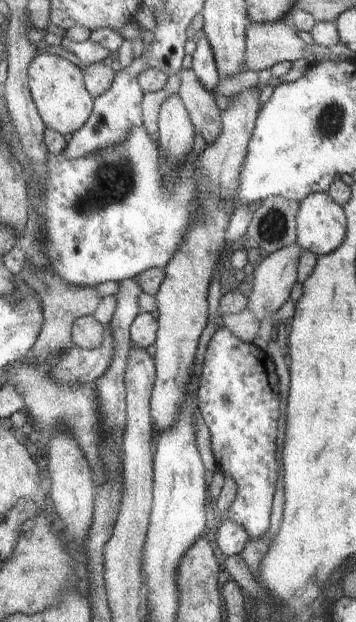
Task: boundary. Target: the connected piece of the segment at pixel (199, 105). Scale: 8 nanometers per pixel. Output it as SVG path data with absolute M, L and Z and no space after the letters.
M192 68L180 70L180 82L179 94L191 115L197 134L207 145L215 144L223 132L223 114L215 104L214 94L201 84Z

